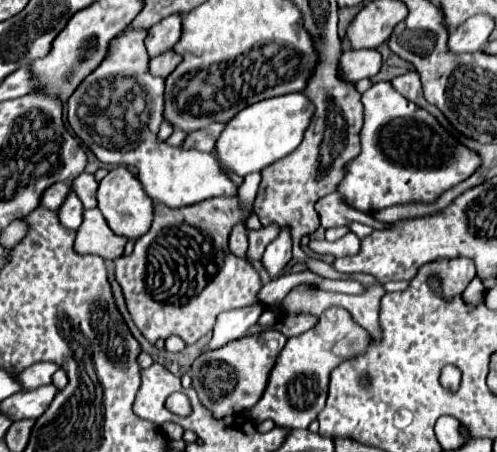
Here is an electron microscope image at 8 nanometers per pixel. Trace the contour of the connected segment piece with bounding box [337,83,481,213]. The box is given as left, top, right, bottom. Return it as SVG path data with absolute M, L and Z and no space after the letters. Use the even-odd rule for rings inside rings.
M375 83L369 91L363 93L365 105L365 125L361 131L361 153L347 167L347 175L339 185L339 193L359 211L375 213L379 209L403 203L435 203L447 189L471 177L481 167L479 153L471 151L463 143L459 143L441 123L429 115L425 109L407 101L399 95L389 83Z

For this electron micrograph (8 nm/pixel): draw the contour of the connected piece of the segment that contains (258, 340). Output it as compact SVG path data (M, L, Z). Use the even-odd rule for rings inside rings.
M267 331L259 335L247 335L239 341L227 343L221 349L199 355L189 369L189 375L193 379L193 387L199 395L201 405L205 405L205 409L209 409L217 419L253 407L267 387L269 371L273 369L277 353L283 349L285 341L287 339L281 333ZM269 341L275 341L275 345L271 345Z

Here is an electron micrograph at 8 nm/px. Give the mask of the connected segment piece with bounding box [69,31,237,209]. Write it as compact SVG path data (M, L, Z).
M127 31L127 33L121 33L119 37L115 37L115 39L111 41L111 49L109 49L107 57L101 61L101 65L99 65L93 73L89 73L89 75L79 83L79 87L75 89L75 93L69 97L69 125L71 125L71 129L73 129L73 131L77 133L77 137L79 137L79 139L81 139L81 141L95 153L95 157L97 157L101 163L109 163L109 165L133 165L133 167L137 169L137 177L141 179L141 183L143 183L147 195L149 195L153 201L157 201L157 203L163 203L163 205L175 209L175 207L187 207L187 205L199 203L199 201L203 201L203 199L219 197L219 195L223 195L223 197L233 197L233 195L237 193L237 185L227 177L227 173L223 173L223 169L219 169L219 161L217 161L215 155L203 153L203 151L197 151L197 149L171 147L171 145L167 145L165 141L159 141L159 139L157 139L159 125L163 123L163 93L165 93L165 79L153 77L153 75L149 73L149 55L147 55L147 49L145 49L145 43L143 43L145 35L147 35L147 31Z

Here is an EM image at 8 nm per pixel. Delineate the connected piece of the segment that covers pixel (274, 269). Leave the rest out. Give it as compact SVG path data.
M281 229L279 237L265 249L261 263L269 273L269 279L277 279L289 261L291 261L291 235L287 229Z

